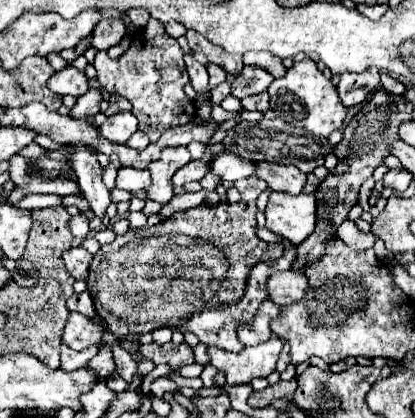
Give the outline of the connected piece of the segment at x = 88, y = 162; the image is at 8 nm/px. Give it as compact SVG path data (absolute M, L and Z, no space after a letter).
M74 144L76 152L70 158L70 164L74 168L74 174L78 178L78 186L82 190L82 196L90 202L90 208L98 218L104 218L110 200L110 190L102 182L102 168L98 164L98 158L92 154L92 148L84 144Z

